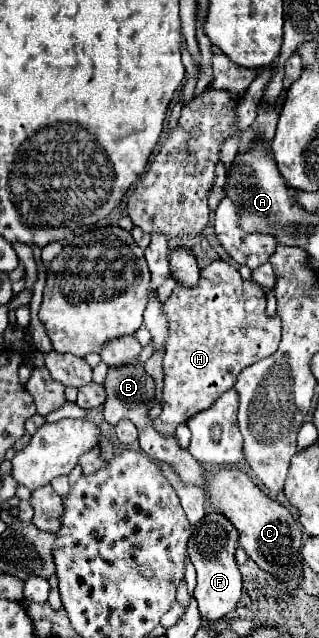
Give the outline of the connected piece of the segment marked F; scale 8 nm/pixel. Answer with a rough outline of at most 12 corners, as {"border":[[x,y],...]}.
{"border":[[218,511],[194,525],[188,557],[206,621],[234,611],[236,527]]}

